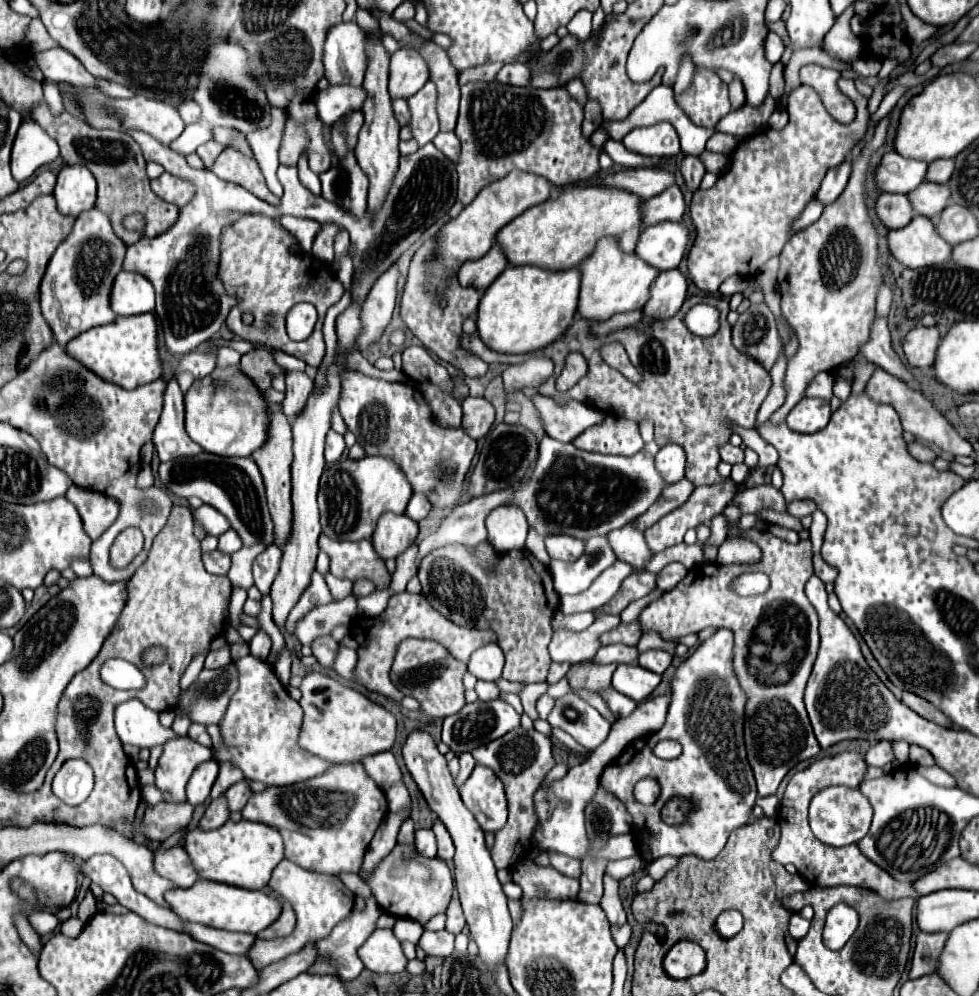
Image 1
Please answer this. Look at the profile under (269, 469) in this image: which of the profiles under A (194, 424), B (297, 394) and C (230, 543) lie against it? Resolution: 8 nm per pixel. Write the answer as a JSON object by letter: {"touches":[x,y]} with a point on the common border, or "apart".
{"A":{"touches":[267,431]},"B":{"touches":[283,412]},"C":"apart"}

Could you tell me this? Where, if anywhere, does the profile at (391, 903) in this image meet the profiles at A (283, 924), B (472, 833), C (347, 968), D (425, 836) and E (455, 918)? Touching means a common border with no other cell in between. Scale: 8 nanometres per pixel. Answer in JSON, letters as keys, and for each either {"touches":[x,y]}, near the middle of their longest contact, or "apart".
{"A":"apart","B":{"touches":[454,883]},"C":{"touches":[377,903]},"D":{"touches":[425,856]},"E":{"touches":[448,904]}}

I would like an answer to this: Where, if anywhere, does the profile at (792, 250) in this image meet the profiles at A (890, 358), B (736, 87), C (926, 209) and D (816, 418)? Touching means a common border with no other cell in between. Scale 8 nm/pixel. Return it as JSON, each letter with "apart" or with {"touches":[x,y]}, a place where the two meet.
{"A":{"touches":[869,334]},"B":"apart","C":"apart","D":{"touches":[793,407]}}

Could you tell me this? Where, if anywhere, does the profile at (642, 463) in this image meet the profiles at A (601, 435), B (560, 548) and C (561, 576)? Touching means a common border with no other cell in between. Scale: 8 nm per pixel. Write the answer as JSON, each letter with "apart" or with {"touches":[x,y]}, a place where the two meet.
{"A":{"touches":[606,454]},"B":{"touches":[564,535]},"C":{"touches":[595,535]}}

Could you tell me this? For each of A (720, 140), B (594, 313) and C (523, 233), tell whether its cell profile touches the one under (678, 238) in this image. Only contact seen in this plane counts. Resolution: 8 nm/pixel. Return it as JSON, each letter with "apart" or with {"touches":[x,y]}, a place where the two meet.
{"A":"apart","B":{"touches":[647,262]},"C":{"touches":[637,240]}}

